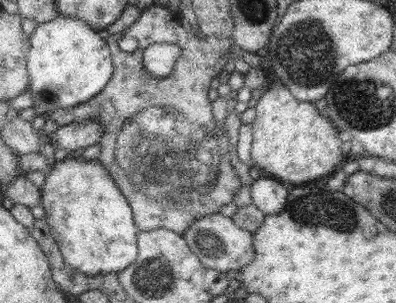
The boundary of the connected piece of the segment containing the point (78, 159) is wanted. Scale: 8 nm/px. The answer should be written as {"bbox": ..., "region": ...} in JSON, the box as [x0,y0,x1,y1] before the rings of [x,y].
{"bbox":[40,154,139,277],"region":[[[70,154],[49,168],[41,190],[40,205],[46,211],[45,218],[52,236],[62,253],[64,263],[75,269],[78,276],[92,277],[113,271],[120,273],[137,260],[139,229],[134,222],[132,207],[101,162],[85,160],[80,154]]]}

